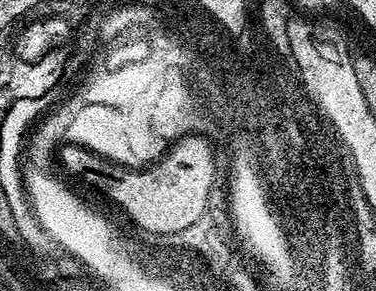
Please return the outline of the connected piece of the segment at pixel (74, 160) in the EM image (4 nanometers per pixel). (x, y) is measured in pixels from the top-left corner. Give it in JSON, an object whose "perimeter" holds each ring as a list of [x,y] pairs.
{"perimeter":[[[200,134],[181,136],[160,160],[144,168],[134,168],[113,162],[86,146],[65,144],[60,147],[59,162],[75,177],[106,194],[129,217],[126,219],[132,225],[147,232],[172,236],[199,220],[207,208],[209,181],[217,169],[212,149],[210,139]]]}

